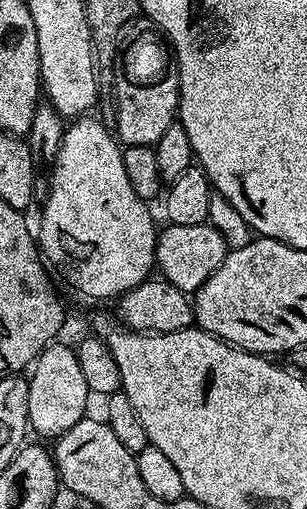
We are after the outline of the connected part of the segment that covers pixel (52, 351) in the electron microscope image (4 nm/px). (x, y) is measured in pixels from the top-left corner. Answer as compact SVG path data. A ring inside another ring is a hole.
M54 342L45 348L31 365L28 373L29 393L27 394L27 410L29 426L41 436L56 438L62 436L75 422L86 419L85 407L89 404L91 393L87 381L83 378L83 370L79 370L79 358L72 347Z

